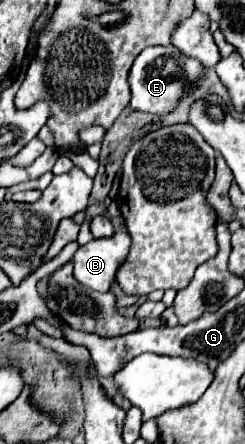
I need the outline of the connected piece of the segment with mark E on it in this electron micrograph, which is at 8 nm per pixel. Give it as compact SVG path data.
M158 45L158 47L146 47L134 61L128 83L130 83L130 103L128 107L132 111L142 111L150 115L164 117L172 111L176 111L180 99L184 95L190 95L198 81L206 75L206 67L198 63L198 59L190 59L182 55L174 45Z

